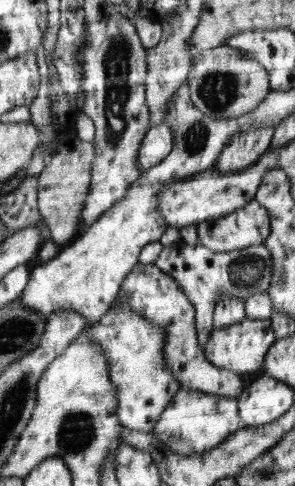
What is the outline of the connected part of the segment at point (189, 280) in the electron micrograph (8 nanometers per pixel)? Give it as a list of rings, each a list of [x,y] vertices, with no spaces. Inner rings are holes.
[[[199,242],[175,243],[163,247],[154,263],[161,268],[162,272],[169,273],[192,301],[196,309],[197,335],[202,351],[209,343],[211,332],[215,328],[213,314],[217,308],[219,296],[231,294],[245,301],[256,293],[267,292],[273,280],[273,254],[266,245],[249,246],[230,252],[214,252]]]

